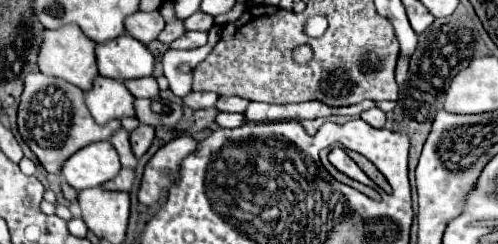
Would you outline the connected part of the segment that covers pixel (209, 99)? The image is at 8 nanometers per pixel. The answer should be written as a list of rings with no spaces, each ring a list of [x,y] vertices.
[[[189,92],[183,98],[183,104],[197,110],[197,108],[211,108],[215,106],[215,98],[219,98],[215,92]]]

